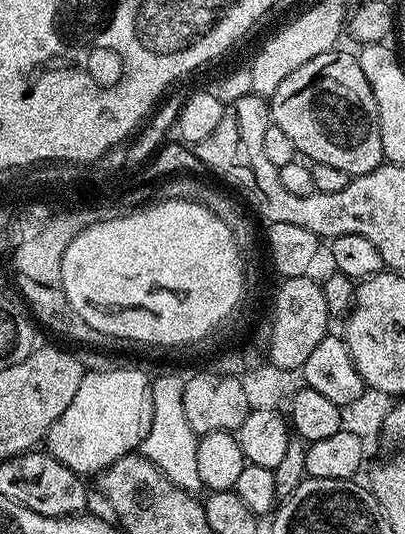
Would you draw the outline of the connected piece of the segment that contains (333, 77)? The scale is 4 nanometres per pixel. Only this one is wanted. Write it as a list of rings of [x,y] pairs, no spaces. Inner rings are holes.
[[[342,51],[325,52],[312,62],[304,62],[300,70],[292,70],[268,103],[272,123],[292,138],[295,149],[307,161],[336,166],[336,170],[344,170],[353,178],[376,170],[384,157],[372,86],[360,70],[357,55]]]

